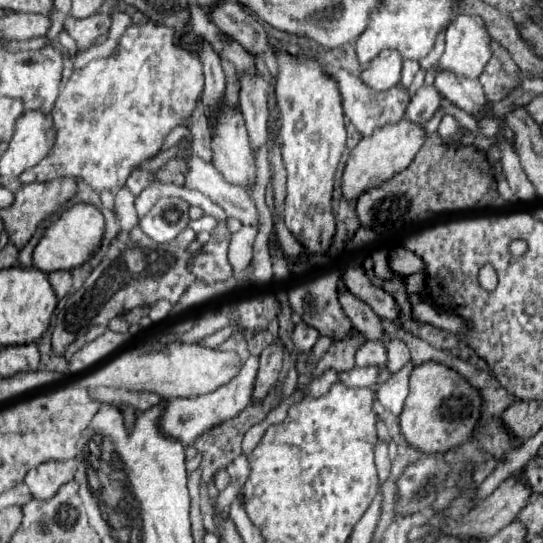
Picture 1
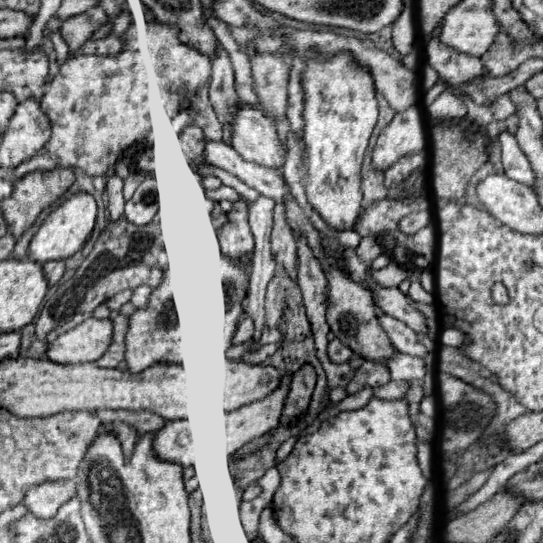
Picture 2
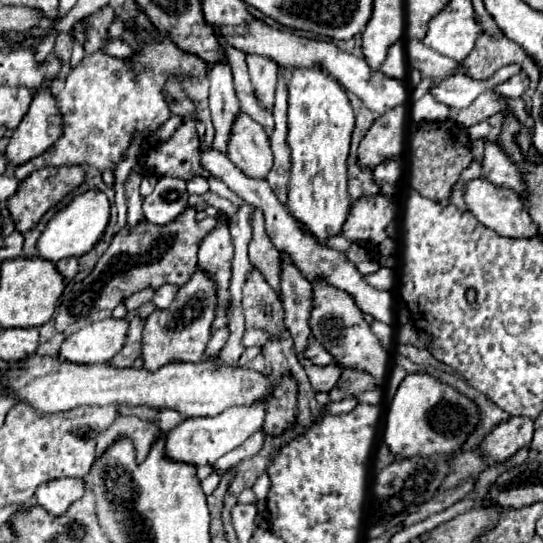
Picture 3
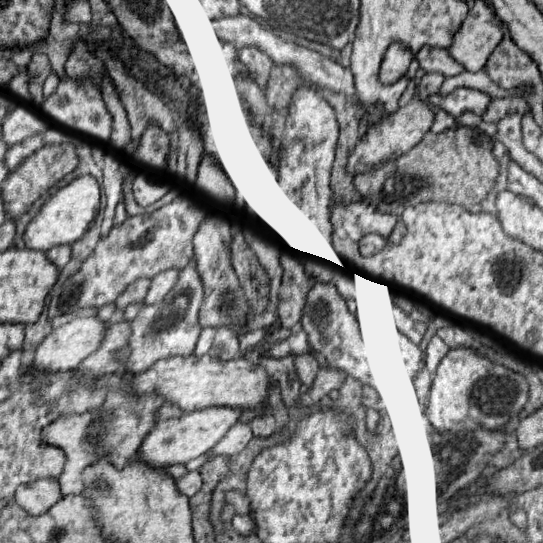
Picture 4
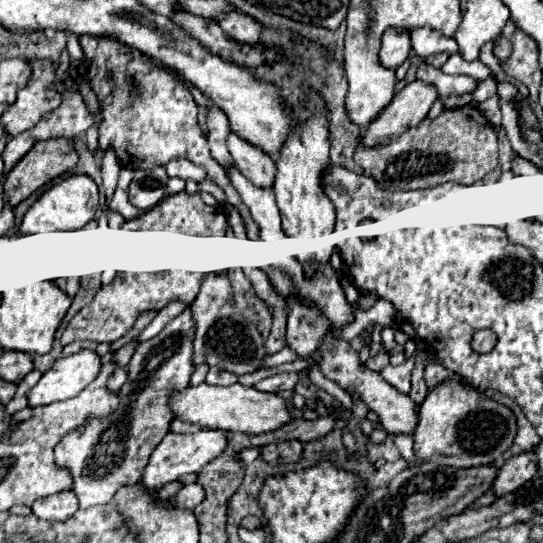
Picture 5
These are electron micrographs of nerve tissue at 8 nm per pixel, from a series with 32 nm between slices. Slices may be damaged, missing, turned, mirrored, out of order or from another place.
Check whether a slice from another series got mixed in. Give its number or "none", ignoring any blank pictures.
none

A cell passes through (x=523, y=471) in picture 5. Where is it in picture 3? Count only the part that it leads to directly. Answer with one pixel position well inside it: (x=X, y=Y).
(x=507, y=437)

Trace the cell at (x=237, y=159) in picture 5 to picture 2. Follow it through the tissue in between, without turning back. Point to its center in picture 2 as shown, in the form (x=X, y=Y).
(x=255, y=142)

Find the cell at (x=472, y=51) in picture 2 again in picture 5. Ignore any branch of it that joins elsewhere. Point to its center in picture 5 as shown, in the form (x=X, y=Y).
(x=485, y=15)

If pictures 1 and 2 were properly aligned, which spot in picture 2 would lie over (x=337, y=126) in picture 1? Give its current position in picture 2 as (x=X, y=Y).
(x=370, y=106)

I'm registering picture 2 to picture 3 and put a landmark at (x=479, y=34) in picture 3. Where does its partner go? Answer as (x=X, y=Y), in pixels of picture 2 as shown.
(x=501, y=30)

